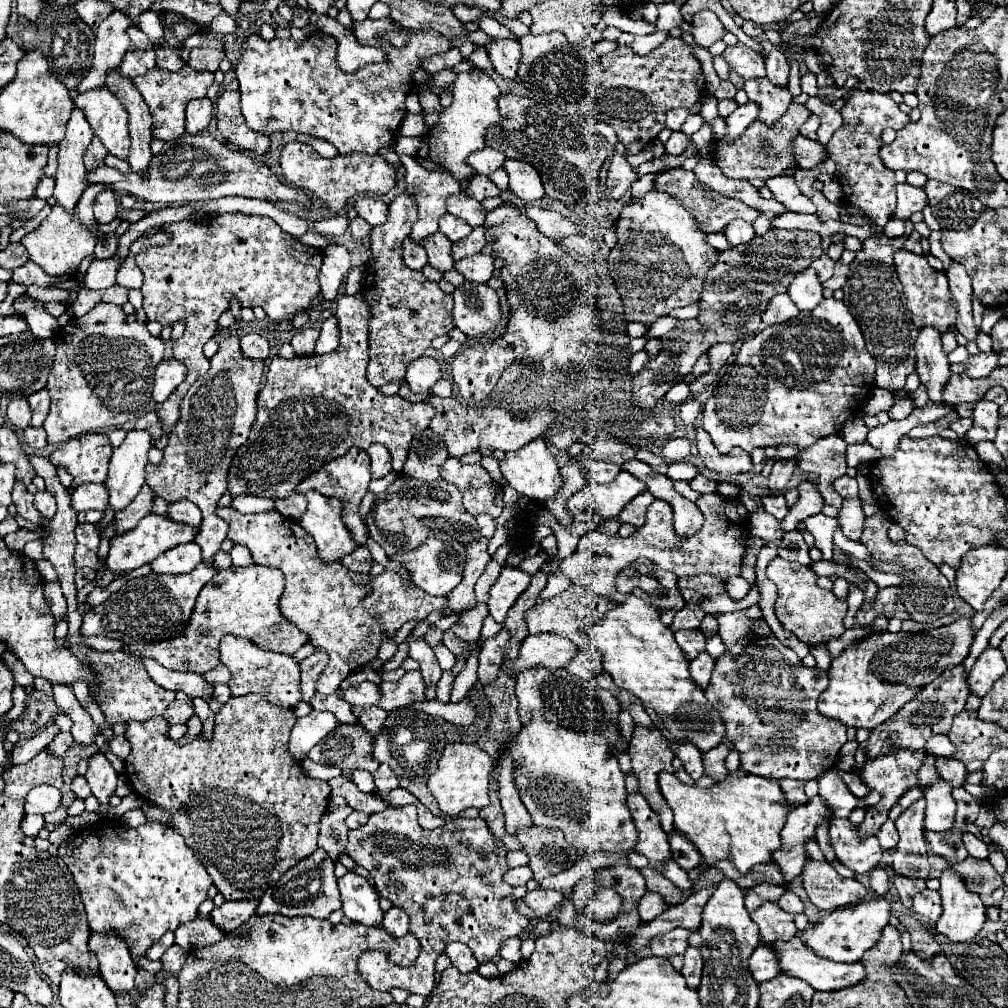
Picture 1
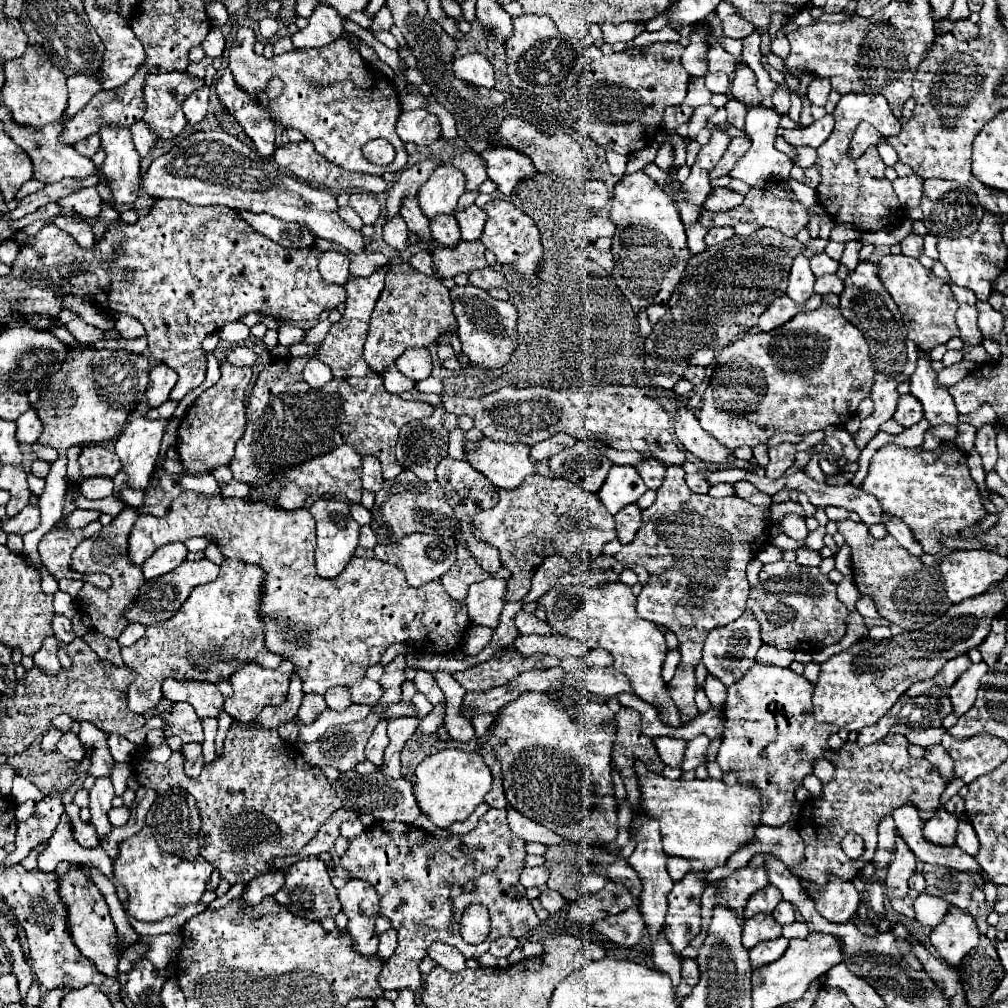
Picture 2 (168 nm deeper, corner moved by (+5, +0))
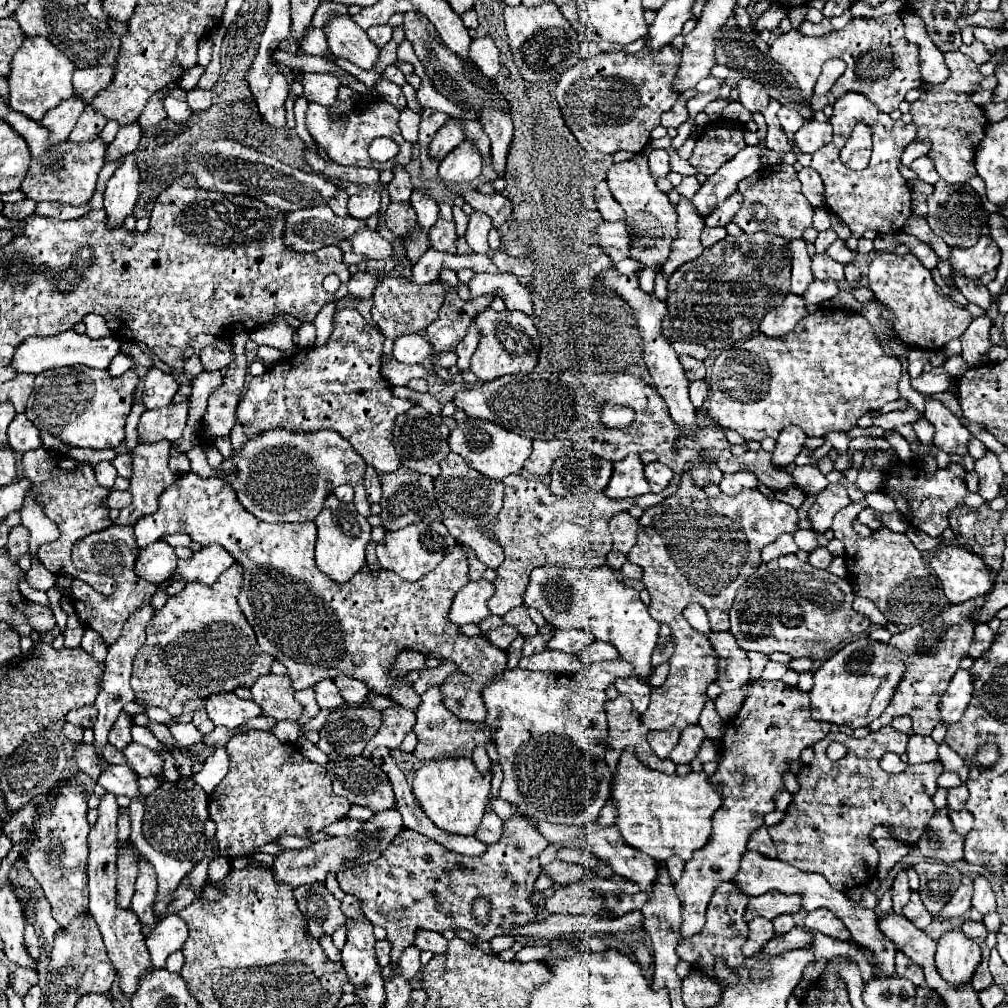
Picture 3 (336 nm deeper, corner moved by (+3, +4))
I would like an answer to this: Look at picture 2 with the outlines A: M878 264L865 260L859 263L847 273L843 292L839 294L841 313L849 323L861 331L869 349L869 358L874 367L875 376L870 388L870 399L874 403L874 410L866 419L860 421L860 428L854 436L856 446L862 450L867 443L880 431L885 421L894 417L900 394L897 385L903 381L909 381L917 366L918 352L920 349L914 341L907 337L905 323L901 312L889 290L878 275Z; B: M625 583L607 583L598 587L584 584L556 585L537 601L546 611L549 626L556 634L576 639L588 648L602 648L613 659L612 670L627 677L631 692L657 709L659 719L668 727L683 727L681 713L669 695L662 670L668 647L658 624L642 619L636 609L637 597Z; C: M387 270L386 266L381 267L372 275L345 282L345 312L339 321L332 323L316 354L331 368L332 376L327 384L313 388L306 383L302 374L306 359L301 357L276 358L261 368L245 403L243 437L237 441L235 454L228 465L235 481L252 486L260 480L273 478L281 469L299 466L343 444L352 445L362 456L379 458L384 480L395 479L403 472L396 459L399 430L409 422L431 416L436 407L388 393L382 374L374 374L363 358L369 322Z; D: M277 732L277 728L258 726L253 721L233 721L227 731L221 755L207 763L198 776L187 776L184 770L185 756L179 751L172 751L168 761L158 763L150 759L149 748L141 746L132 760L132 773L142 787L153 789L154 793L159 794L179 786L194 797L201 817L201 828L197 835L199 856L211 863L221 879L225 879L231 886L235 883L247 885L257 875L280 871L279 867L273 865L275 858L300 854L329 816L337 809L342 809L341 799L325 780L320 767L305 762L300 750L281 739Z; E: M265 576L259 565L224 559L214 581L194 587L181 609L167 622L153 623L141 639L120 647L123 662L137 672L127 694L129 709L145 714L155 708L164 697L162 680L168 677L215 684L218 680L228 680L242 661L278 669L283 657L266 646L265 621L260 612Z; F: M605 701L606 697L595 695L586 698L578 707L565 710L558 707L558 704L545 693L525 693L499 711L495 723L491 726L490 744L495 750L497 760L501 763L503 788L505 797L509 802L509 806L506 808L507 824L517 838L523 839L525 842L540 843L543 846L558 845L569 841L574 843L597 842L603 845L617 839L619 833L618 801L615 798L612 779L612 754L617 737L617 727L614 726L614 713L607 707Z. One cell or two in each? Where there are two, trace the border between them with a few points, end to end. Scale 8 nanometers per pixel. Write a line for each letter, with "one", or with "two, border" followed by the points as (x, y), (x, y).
A: one
B: one
C: one
D: one
E: one
F: two, border (509, 806), (515, 807), (528, 818), (563, 836), (568, 841)

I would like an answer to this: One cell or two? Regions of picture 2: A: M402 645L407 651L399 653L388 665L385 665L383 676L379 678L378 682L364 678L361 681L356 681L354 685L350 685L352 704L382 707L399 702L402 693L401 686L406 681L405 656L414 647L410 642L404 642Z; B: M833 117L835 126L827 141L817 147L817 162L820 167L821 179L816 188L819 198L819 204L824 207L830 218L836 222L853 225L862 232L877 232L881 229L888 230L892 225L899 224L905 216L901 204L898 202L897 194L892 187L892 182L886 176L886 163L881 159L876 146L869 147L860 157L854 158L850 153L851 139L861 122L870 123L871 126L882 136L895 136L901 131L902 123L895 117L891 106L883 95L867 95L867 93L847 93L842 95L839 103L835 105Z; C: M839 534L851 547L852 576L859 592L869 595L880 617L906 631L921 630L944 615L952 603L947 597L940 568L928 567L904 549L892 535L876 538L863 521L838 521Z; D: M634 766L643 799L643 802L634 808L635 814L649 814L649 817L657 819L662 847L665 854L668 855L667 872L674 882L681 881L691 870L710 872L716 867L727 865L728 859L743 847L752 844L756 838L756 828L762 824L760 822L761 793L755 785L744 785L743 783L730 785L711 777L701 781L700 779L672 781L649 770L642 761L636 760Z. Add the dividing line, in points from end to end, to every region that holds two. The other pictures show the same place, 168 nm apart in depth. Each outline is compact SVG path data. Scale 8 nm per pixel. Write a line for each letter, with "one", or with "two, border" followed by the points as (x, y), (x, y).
A: two, border (379, 682), (383, 694), (380, 697), (380, 701), (376, 704)
B: one
C: one
D: two, border (668, 856), (676, 855), (687, 858), (692, 869)

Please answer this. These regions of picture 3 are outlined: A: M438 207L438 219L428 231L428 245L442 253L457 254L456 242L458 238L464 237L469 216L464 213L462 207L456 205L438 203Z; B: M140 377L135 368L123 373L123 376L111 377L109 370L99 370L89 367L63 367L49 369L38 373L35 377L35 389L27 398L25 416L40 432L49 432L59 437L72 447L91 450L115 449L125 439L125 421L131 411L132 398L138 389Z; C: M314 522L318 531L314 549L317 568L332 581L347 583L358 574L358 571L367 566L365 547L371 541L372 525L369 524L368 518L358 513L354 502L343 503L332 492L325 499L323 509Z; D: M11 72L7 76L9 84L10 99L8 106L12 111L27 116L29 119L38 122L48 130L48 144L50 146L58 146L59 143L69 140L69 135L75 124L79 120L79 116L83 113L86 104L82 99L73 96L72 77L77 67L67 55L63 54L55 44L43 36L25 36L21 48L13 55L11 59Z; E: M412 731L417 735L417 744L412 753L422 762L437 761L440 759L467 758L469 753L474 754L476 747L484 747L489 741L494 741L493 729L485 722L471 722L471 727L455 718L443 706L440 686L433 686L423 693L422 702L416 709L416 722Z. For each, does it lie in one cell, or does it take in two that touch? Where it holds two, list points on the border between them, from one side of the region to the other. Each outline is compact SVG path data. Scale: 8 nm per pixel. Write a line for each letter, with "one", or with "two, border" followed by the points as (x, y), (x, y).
A: two, border (452, 206), (451, 213), (455, 234), (458, 237)
B: one
C: one
D: two, border (72, 96), (51, 108), (37, 121)
E: one

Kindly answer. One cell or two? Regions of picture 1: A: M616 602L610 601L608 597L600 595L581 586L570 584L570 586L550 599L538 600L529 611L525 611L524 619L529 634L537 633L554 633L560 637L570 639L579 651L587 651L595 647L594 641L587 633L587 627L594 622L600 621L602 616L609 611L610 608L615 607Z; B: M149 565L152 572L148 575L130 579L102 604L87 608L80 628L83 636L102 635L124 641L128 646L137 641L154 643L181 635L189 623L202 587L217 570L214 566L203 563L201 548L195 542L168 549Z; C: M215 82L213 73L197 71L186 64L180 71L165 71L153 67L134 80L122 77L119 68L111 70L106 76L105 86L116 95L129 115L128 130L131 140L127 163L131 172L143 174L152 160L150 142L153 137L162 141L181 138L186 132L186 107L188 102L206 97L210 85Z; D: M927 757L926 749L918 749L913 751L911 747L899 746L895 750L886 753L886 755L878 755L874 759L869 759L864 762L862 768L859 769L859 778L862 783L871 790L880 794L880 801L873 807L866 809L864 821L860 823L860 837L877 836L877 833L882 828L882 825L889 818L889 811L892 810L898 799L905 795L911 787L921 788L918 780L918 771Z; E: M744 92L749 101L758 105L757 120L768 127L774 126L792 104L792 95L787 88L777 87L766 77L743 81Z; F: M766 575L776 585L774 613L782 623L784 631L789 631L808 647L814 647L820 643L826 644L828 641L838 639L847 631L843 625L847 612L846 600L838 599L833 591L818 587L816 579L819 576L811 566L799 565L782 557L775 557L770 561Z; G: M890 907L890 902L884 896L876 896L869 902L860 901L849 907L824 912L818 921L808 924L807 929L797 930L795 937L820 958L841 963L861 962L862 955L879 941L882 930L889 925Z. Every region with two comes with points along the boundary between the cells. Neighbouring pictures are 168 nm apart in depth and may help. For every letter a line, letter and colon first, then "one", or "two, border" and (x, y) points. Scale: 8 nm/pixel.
A: one
B: two, border (202, 562), (184, 573), (152, 572)
C: two, border (133, 80), (133, 86), (148, 108), (151, 117), (151, 134), (153, 136)
D: one
E: one
F: one
G: one

